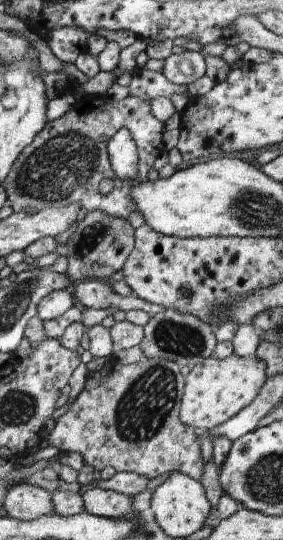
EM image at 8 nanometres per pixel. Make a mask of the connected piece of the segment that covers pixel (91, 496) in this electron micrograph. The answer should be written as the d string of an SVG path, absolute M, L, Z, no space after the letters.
M101 487L91 488L87 490L83 495L84 510L92 515L107 518L119 518L119 517L134 517L135 513L139 513L134 509L133 498L127 495L119 494L118 492L108 491Z

